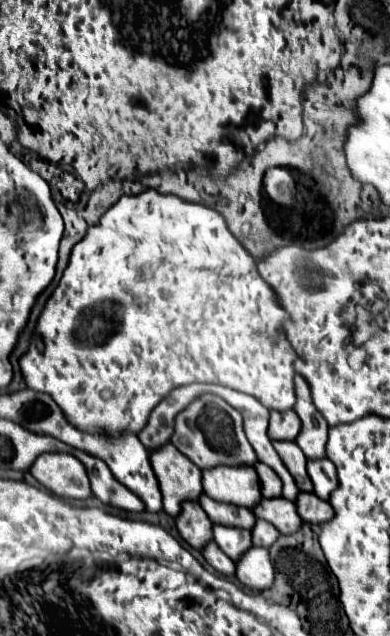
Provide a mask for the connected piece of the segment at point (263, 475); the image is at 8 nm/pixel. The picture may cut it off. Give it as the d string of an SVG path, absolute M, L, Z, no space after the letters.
M258 463L256 465L256 471L258 471L258 477L260 477L262 497L264 499L280 497L282 495L282 481L280 481L280 477L270 467L266 467L264 463Z

